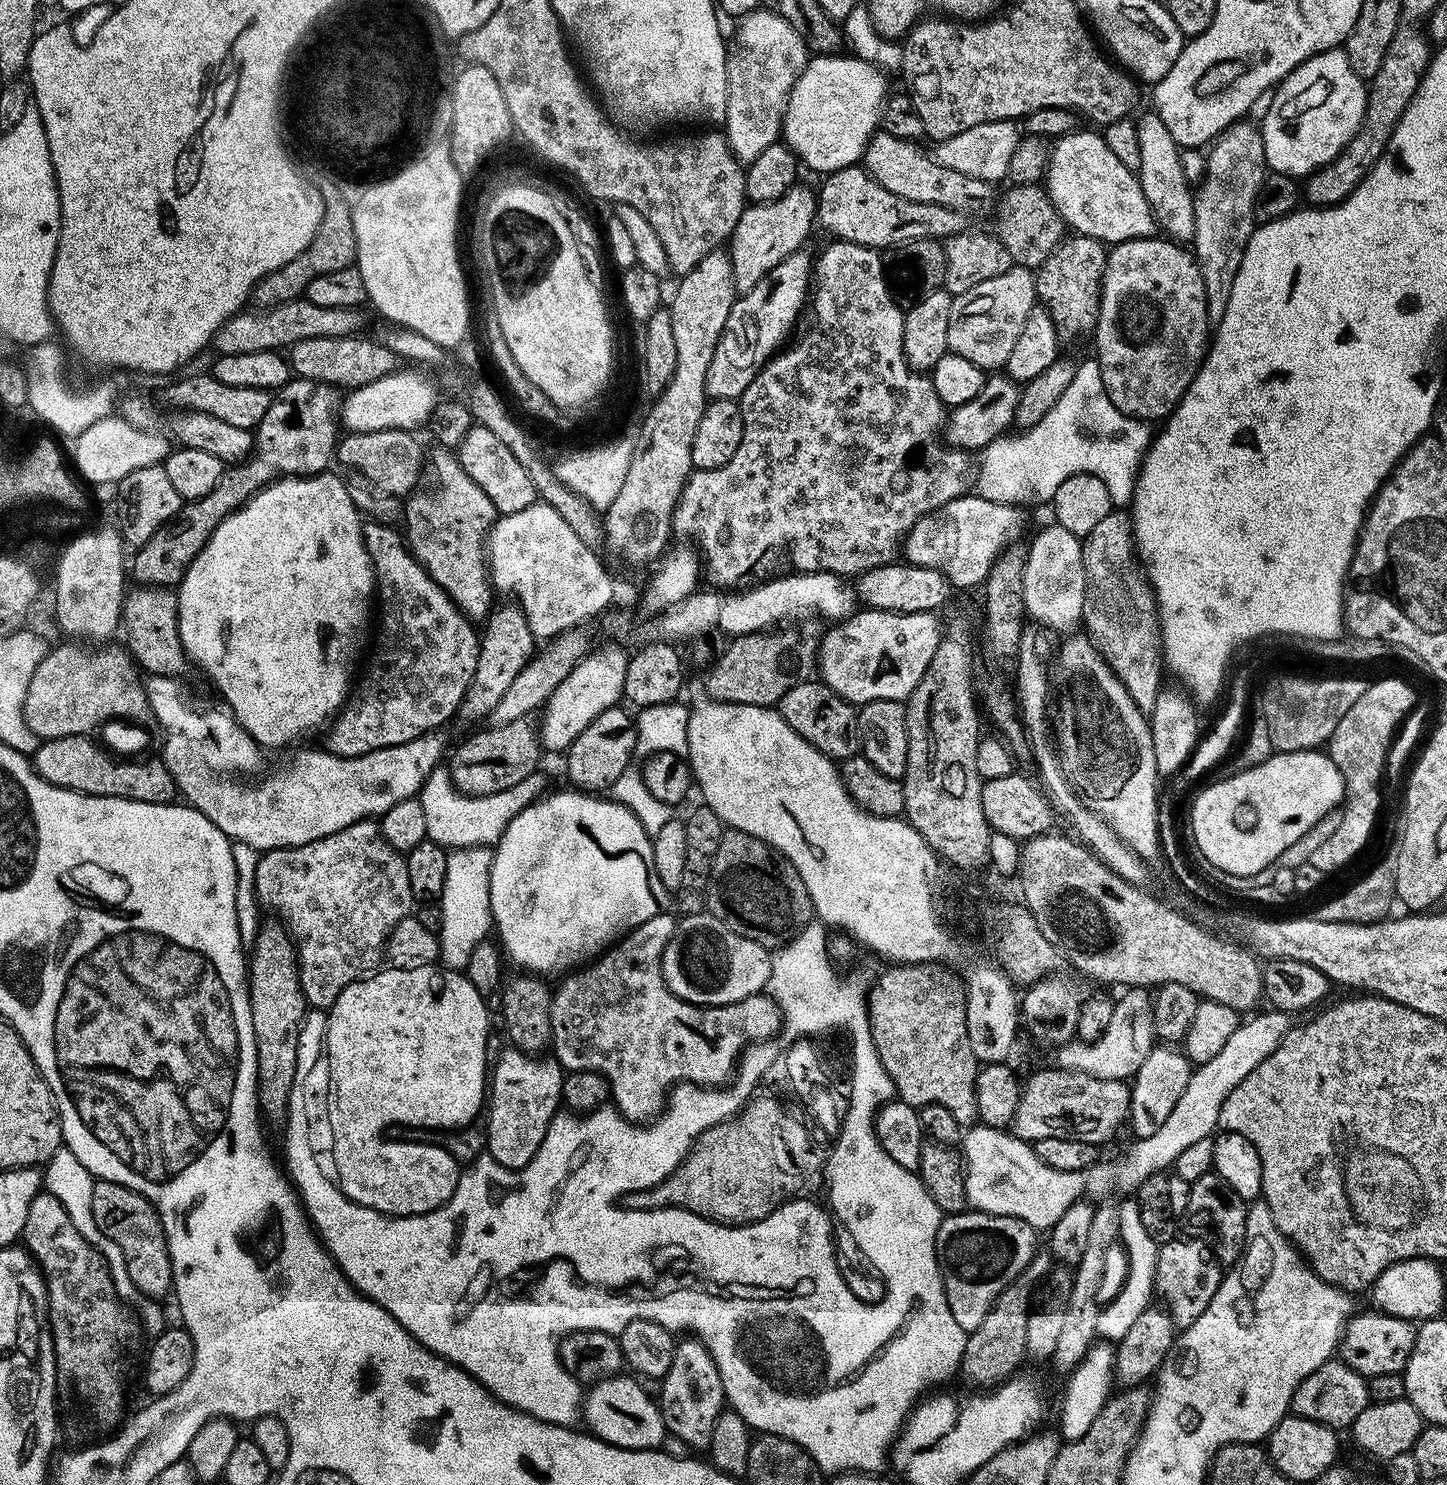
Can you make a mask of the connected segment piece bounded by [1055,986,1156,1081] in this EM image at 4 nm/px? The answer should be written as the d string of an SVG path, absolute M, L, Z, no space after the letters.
M1132 986L1125 989L1123 992L1125 993L1120 998L1118 996L1115 999L1114 1011L1110 1016L1110 1021L1099 1037L1091 1041L1083 1041L1079 1038L1073 1038L1063 1043L1057 1049L1059 1051L1056 1054L1055 1063L1059 1067L1076 1070L1077 1072L1086 1072L1094 1077L1100 1077L1102 1079L1125 1081L1126 1079L1133 1077L1142 1062L1146 1060L1146 1056L1151 1052L1156 1040L1152 1017L1150 1015L1152 1000L1149 991L1142 986Z

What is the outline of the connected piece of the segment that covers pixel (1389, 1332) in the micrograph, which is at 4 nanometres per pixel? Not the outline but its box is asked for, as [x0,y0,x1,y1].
[1338,1310,1417,1377]

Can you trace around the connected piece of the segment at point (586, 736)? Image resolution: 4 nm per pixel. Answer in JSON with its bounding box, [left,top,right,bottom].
[566,706,637,792]

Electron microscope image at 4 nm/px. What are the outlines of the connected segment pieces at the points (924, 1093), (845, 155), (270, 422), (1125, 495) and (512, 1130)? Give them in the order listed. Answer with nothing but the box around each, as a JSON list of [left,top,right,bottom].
[[868,960,980,1126],[782,54,889,174],[130,378,342,586],[974,363,1148,505],[486,1046,566,1168]]

